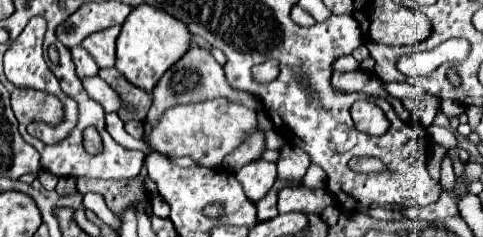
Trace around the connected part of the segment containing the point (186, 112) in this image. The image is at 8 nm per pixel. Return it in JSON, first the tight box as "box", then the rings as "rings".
{"box":[148,97,254,165],"rings":[[[224,97],[198,105],[178,105],[170,107],[170,111],[164,113],[162,121],[150,133],[148,145],[160,153],[170,153],[174,157],[192,157],[200,165],[220,165],[224,155],[228,155],[248,131],[254,131],[254,121],[254,109],[232,103]]]}

